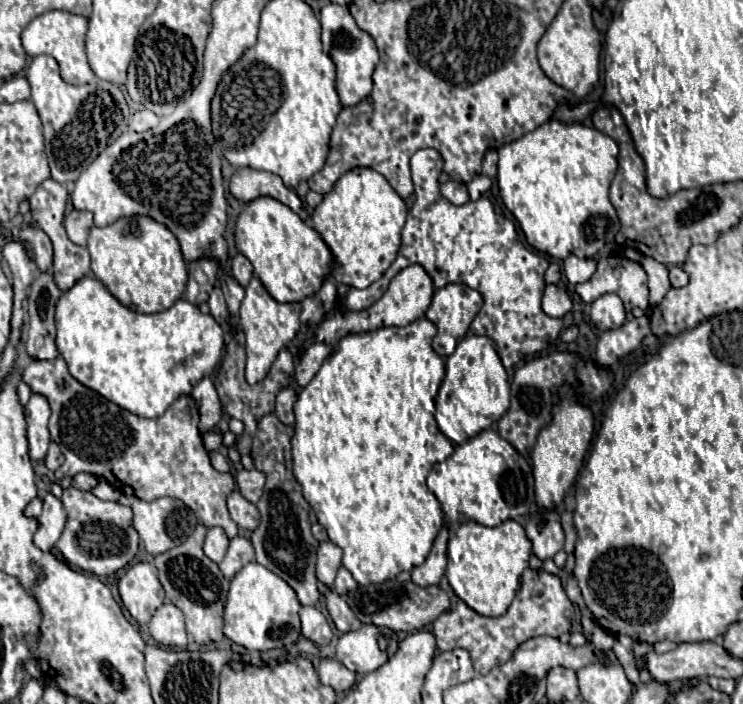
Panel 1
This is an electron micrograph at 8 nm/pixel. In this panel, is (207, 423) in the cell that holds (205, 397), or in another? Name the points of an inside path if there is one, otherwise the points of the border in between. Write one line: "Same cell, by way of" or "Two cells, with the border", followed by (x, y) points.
Same cell, by way of (211, 410)

